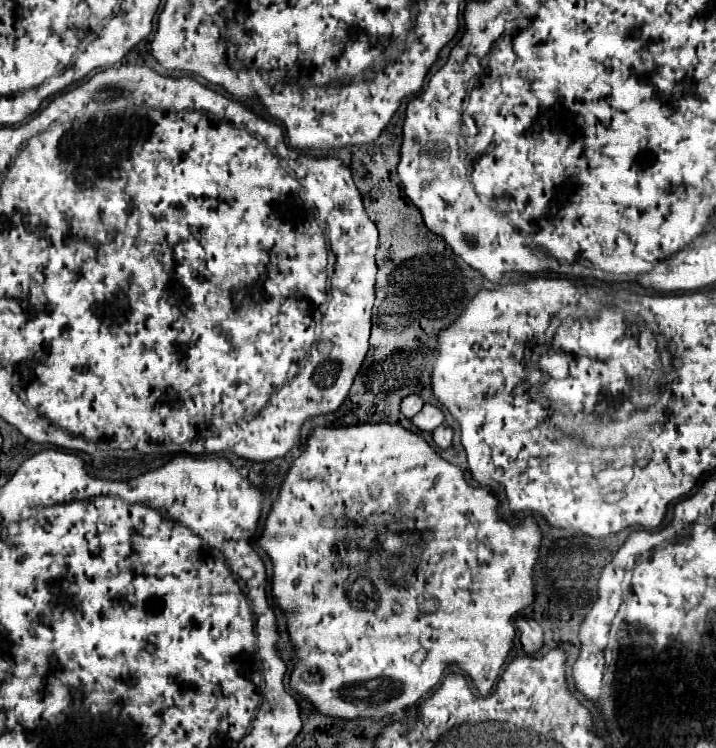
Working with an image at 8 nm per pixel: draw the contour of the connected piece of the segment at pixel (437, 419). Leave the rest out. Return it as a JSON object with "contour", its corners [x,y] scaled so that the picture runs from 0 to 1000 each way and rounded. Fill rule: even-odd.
{"contour":[[[594,540],[594,543],[588,545],[588,551],[574,559],[574,564],[577,564],[585,575],[591,575],[591,578],[605,578],[610,570],[619,567],[619,551],[616,551],[610,543]]]}

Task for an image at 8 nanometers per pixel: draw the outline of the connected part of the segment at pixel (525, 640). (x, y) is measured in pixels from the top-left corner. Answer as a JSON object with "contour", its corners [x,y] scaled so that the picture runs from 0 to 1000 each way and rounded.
{"contour":[[[730,824],[719,826],[719,837],[728,845],[725,856],[730,861],[730,869],[736,874],[747,874],[758,864],[758,842],[756,842],[756,837],[744,826],[730,826]]]}

